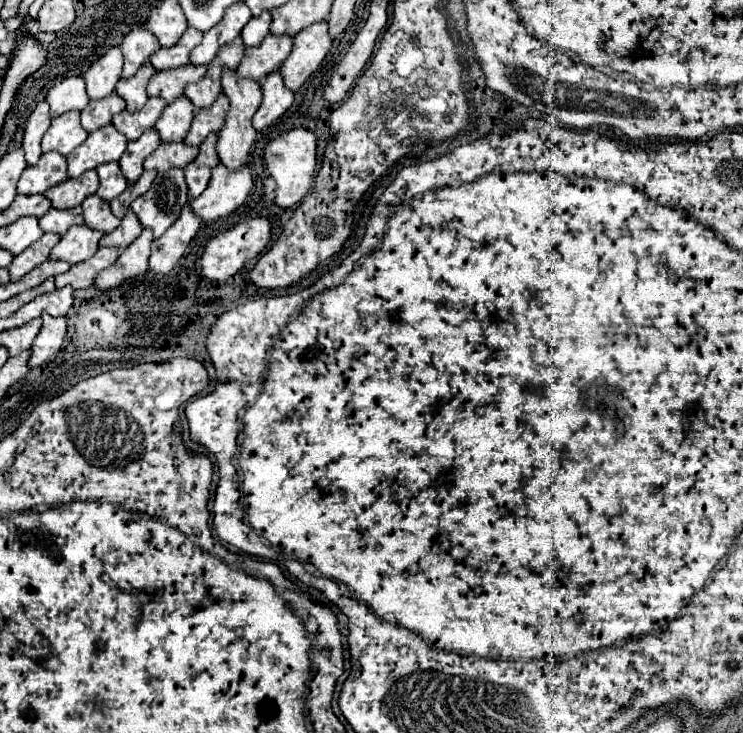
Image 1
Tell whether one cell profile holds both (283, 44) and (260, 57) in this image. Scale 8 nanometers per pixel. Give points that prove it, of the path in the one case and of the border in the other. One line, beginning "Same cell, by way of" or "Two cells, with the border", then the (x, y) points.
Same cell, by way of (280, 53)

